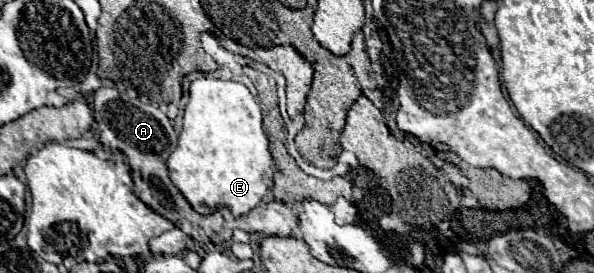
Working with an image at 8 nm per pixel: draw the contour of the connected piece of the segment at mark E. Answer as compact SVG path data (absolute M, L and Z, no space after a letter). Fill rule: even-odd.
M197 78L191 82L191 98L185 108L183 130L179 134L177 148L167 160L167 168L171 182L181 190L193 210L203 216L209 216L219 208L229 208L233 216L241 216L259 206L273 178L273 158L267 136L261 128L261 106L247 86L233 80L215 78Z

